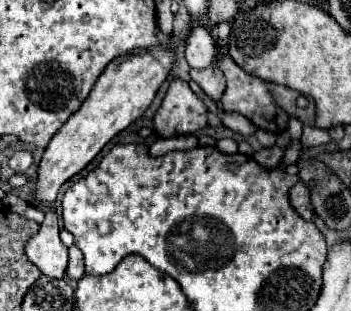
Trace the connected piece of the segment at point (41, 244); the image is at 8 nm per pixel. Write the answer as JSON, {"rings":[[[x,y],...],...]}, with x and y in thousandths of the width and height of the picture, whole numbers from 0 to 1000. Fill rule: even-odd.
{"rings":[[[134,675],[117,740],[94,765],[83,765],[71,817],[117,868],[117,881],[140,894],[185,887],[197,823],[191,791],[179,791],[179,778],[168,772],[168,720],[162,688],[151,675]]]}

